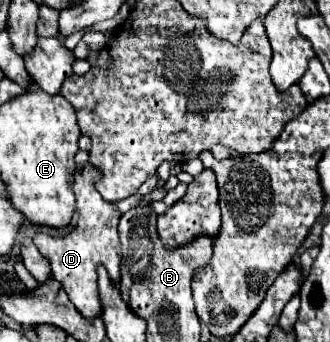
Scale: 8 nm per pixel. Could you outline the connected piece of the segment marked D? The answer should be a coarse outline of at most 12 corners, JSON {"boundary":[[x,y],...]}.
{"boundary":[[75,169],[77,227],[37,233],[53,277],[97,317],[97,265],[117,283],[121,213],[95,189],[99,169]]}

